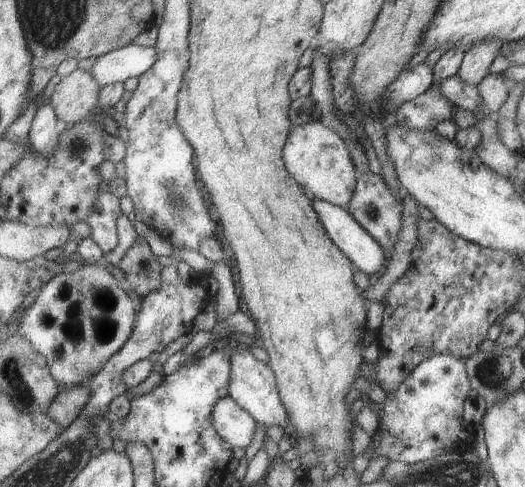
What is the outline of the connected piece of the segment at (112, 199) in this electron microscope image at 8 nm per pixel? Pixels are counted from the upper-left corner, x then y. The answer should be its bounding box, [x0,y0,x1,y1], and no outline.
[85,187,122,255]

